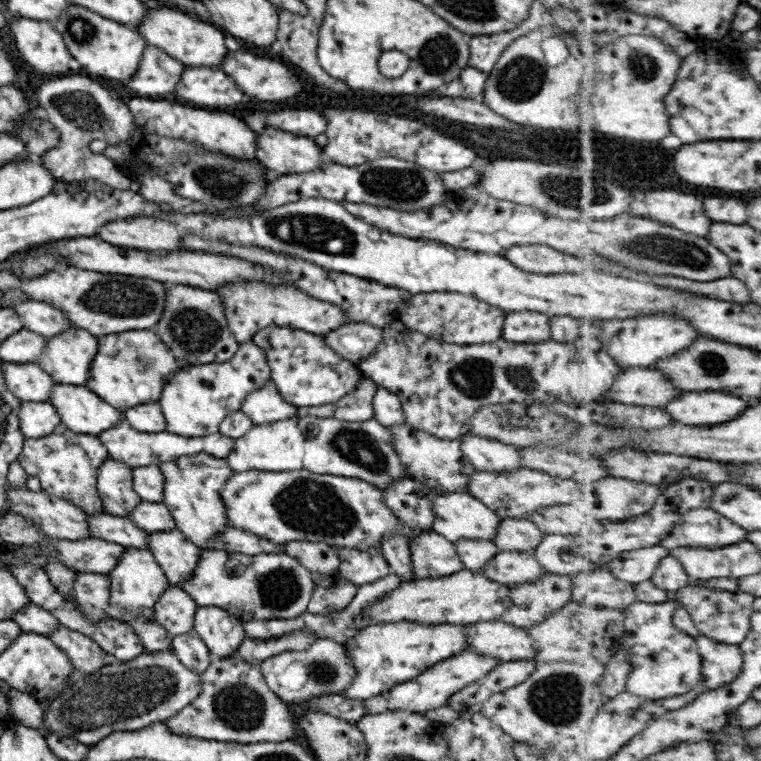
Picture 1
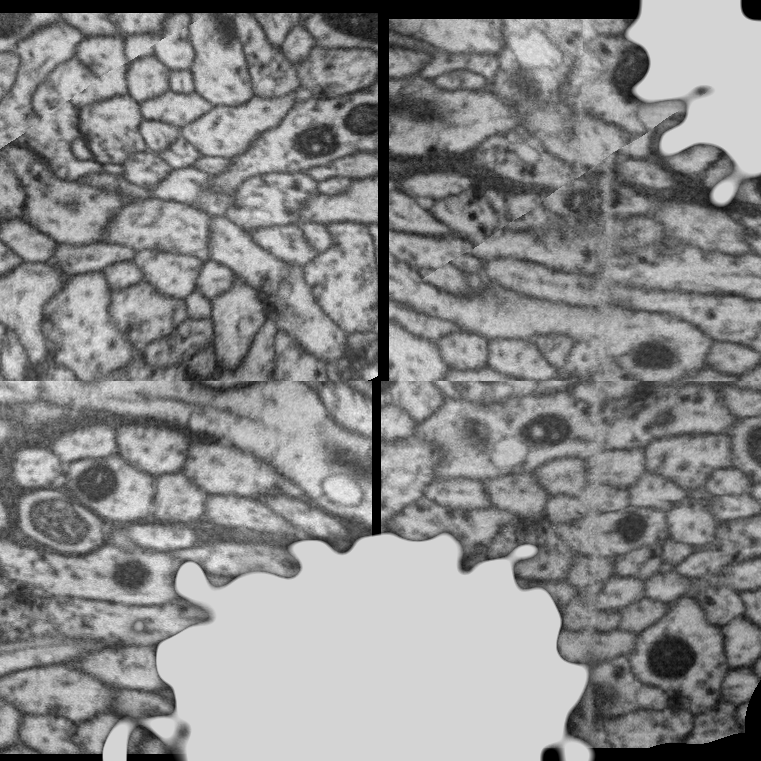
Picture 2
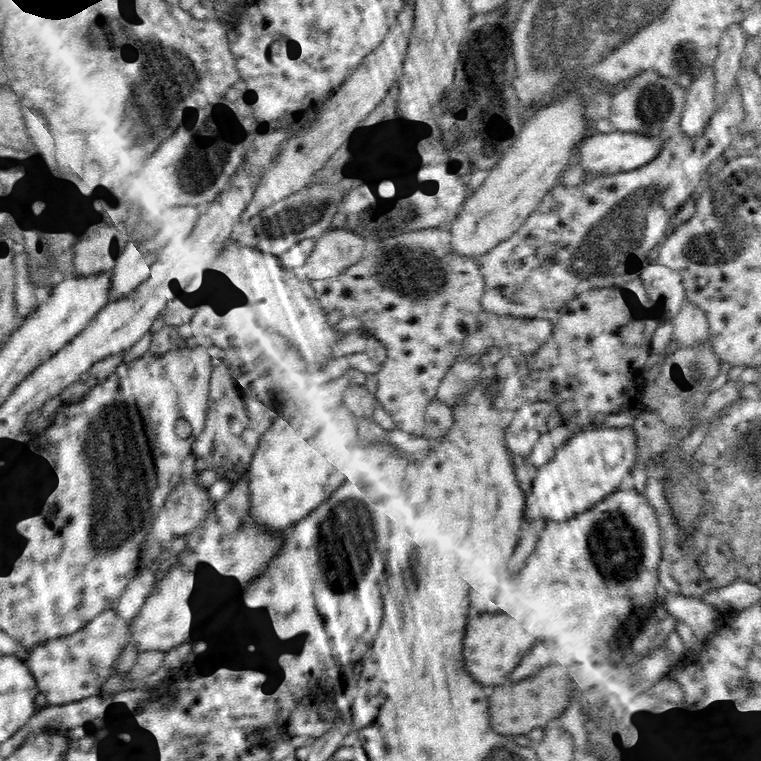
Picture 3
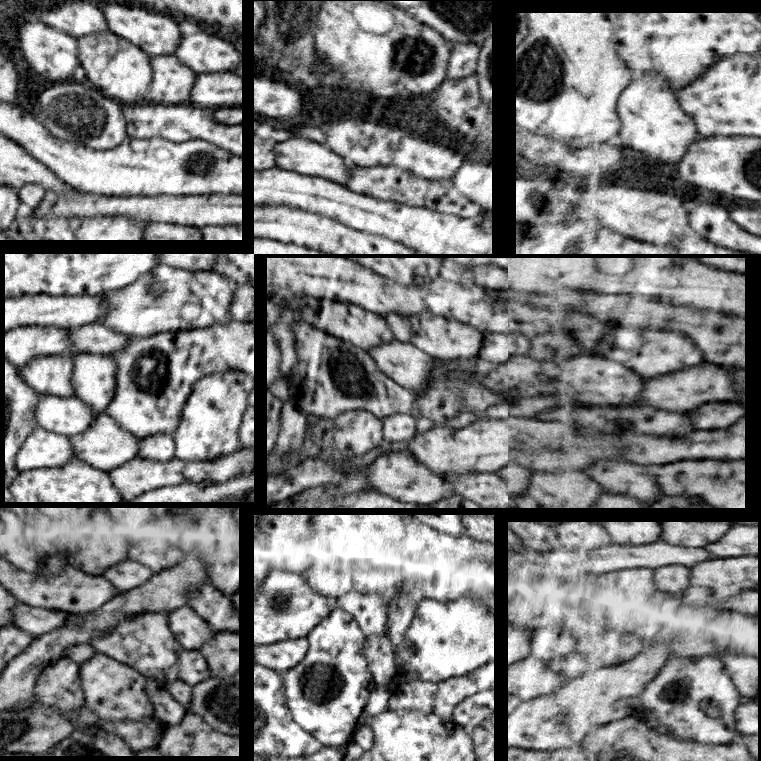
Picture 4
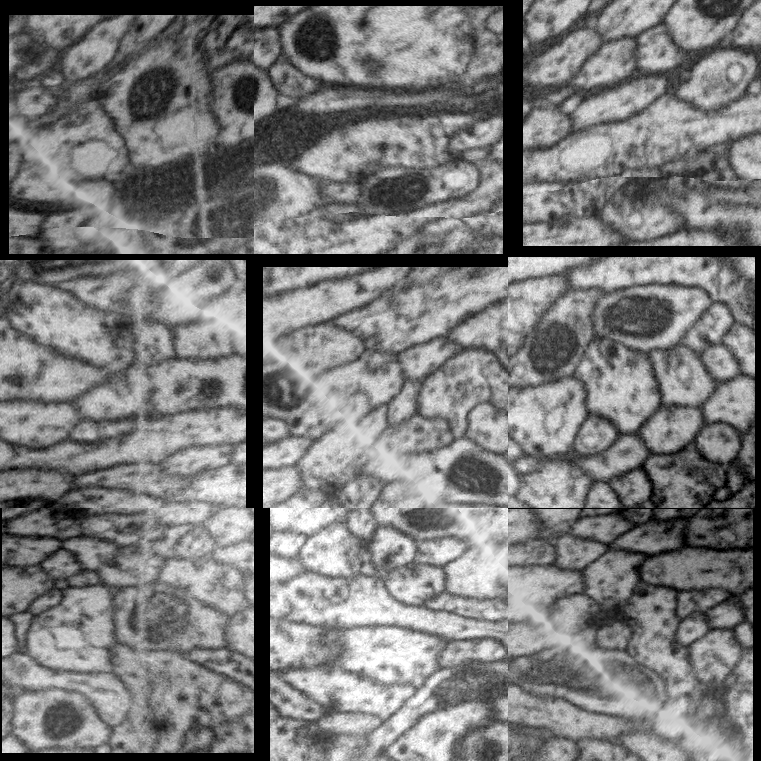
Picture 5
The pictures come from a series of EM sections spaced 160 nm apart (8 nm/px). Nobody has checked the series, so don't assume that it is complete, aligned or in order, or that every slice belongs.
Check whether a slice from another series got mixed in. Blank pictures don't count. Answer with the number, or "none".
3

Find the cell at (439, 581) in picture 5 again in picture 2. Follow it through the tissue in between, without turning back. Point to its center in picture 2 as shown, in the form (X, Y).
(345, 282)

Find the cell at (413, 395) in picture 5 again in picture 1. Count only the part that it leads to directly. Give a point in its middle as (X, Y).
(357, 406)

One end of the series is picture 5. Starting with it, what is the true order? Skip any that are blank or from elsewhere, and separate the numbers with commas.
5, 1, 4, 2

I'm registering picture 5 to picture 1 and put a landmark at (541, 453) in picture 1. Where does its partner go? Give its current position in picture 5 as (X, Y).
(189, 462)

